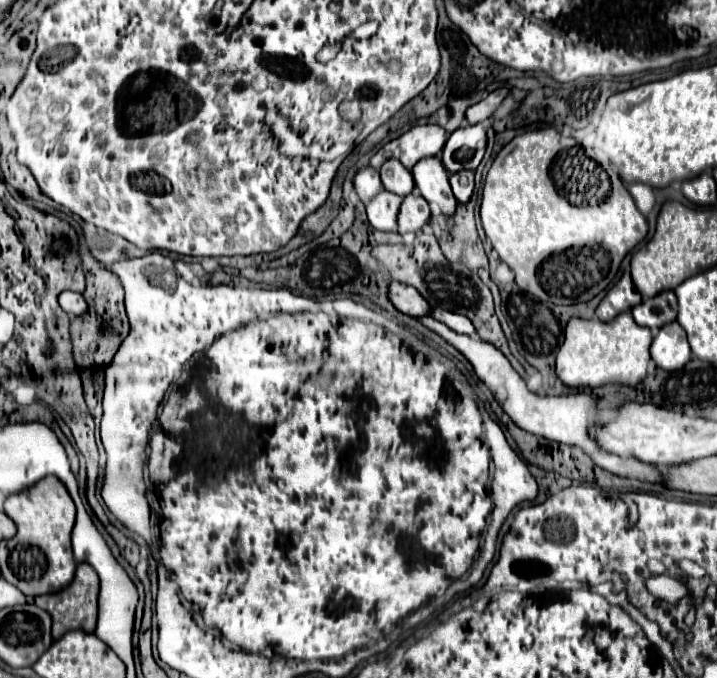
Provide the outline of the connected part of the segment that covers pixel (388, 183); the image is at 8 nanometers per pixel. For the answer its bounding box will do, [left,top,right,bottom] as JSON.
[380,161,414,197]

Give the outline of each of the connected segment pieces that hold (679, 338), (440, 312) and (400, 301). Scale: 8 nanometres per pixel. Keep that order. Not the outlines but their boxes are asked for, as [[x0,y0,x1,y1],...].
[[650,321,690,371],[432,309,478,337],[390,281,432,317]]

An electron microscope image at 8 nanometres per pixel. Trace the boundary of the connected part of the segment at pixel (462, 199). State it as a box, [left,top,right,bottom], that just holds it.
[450,171,474,203]

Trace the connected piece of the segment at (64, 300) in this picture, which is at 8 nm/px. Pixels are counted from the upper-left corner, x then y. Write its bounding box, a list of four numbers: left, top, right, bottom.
[58,291,86,317]

